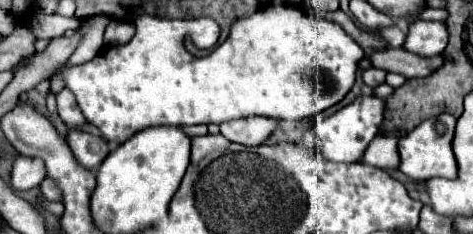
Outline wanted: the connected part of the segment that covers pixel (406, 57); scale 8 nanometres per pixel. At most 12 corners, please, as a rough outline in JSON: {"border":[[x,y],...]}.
{"border":[[403,48],[373,52],[373,68],[405,78],[429,76],[443,58],[421,58]]}

